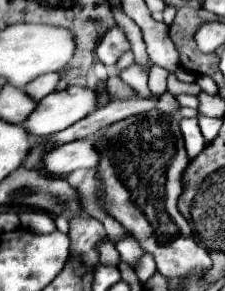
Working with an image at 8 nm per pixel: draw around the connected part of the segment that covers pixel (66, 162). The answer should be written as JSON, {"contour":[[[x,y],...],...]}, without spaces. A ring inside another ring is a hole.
{"contour":[[[95,139],[71,141],[47,151],[43,163],[47,173],[63,177],[75,169],[97,167],[99,151],[95,151]]]}

